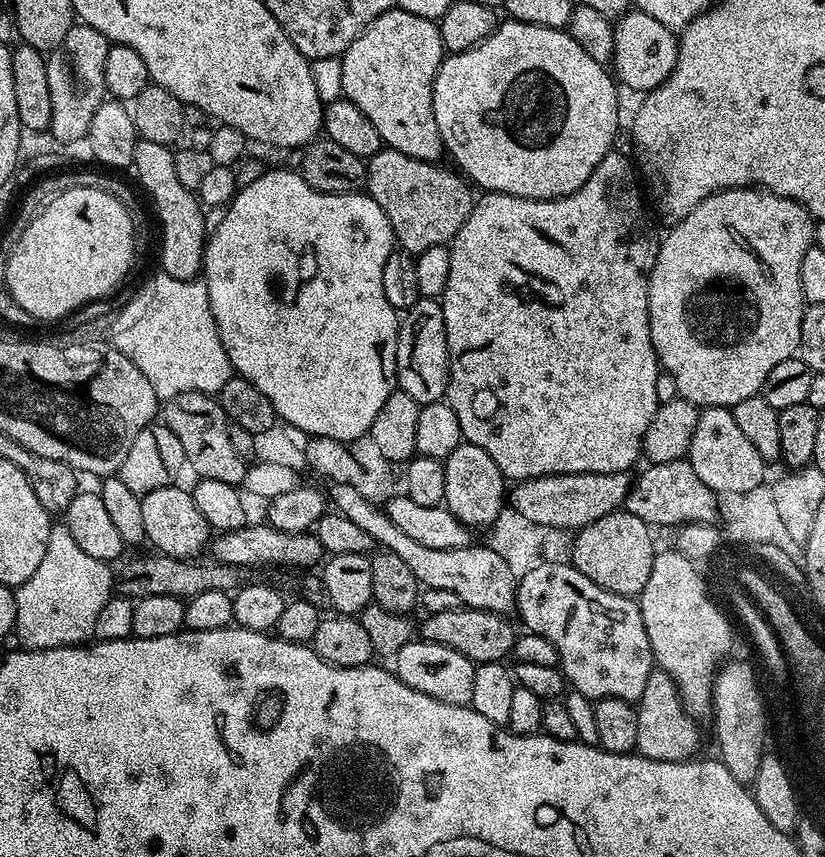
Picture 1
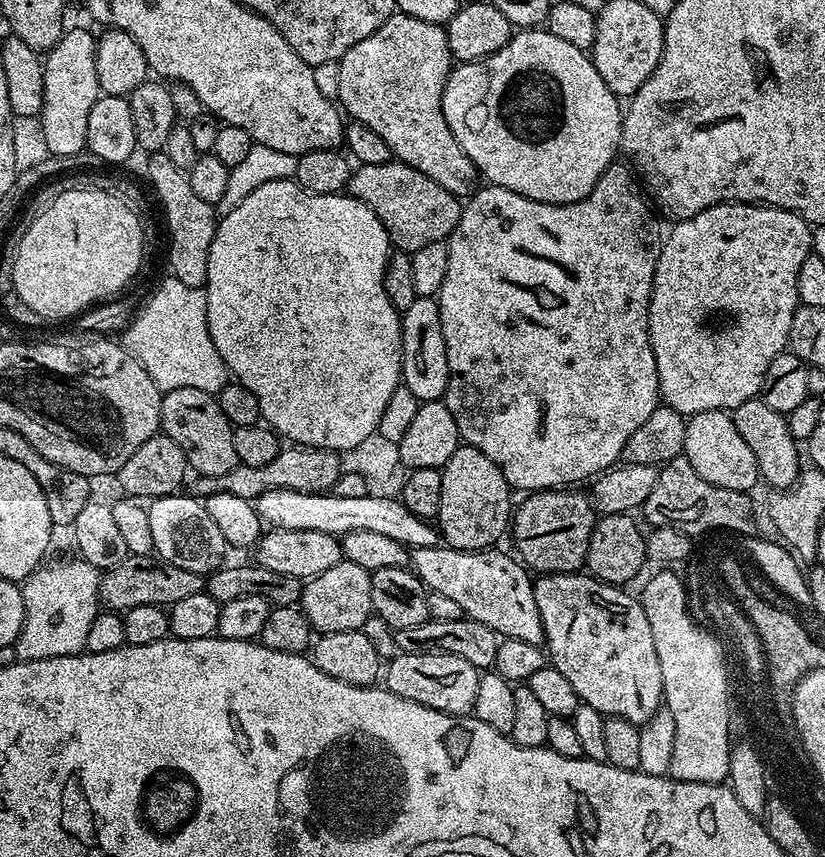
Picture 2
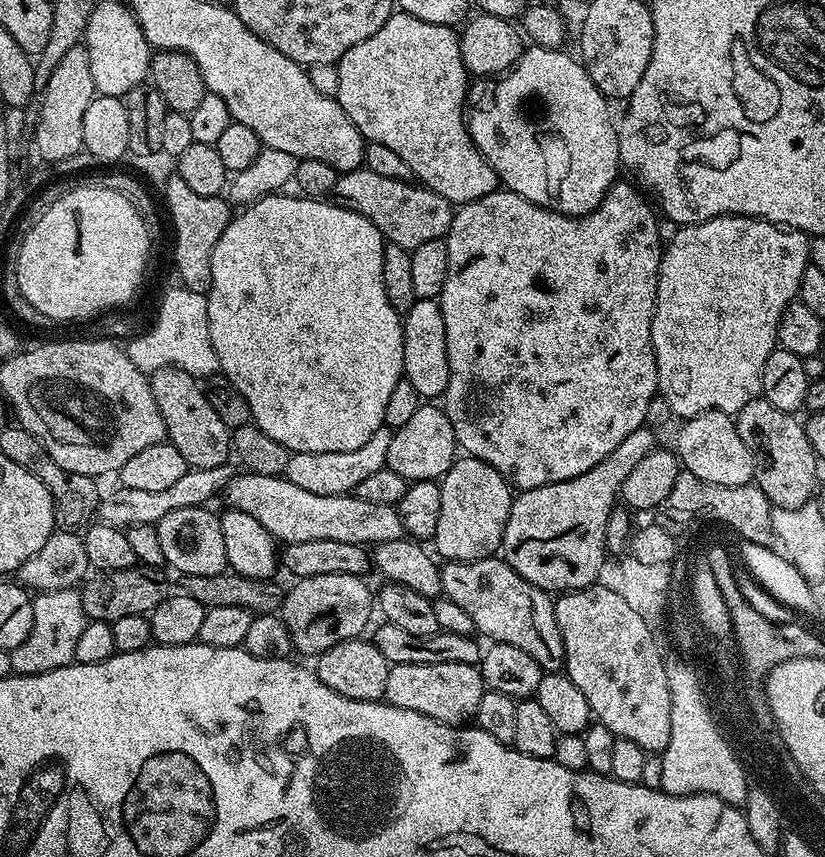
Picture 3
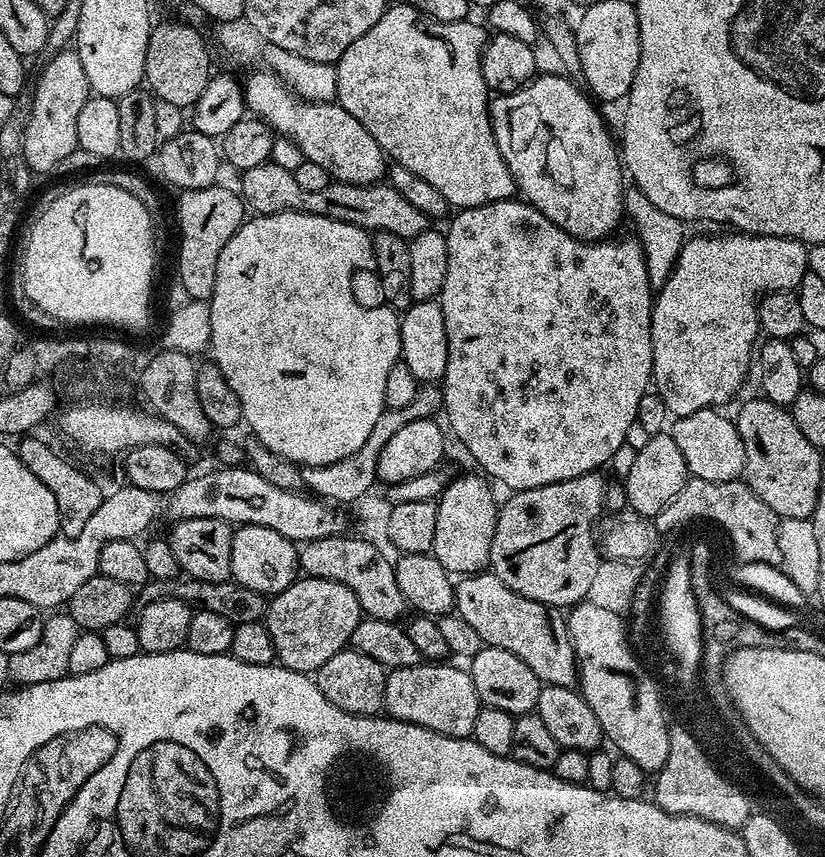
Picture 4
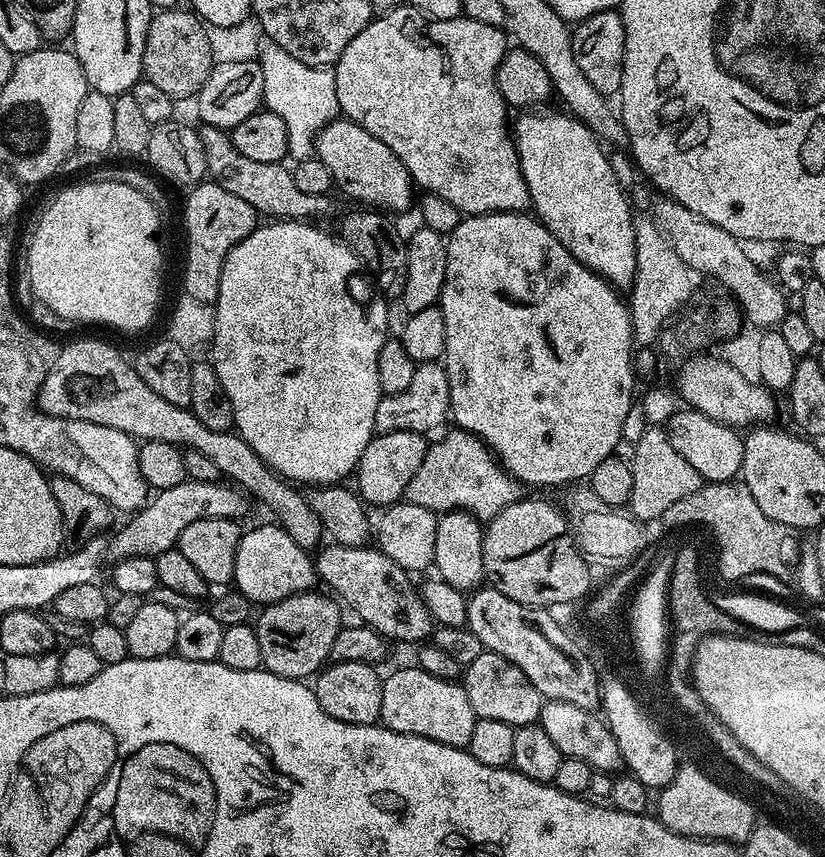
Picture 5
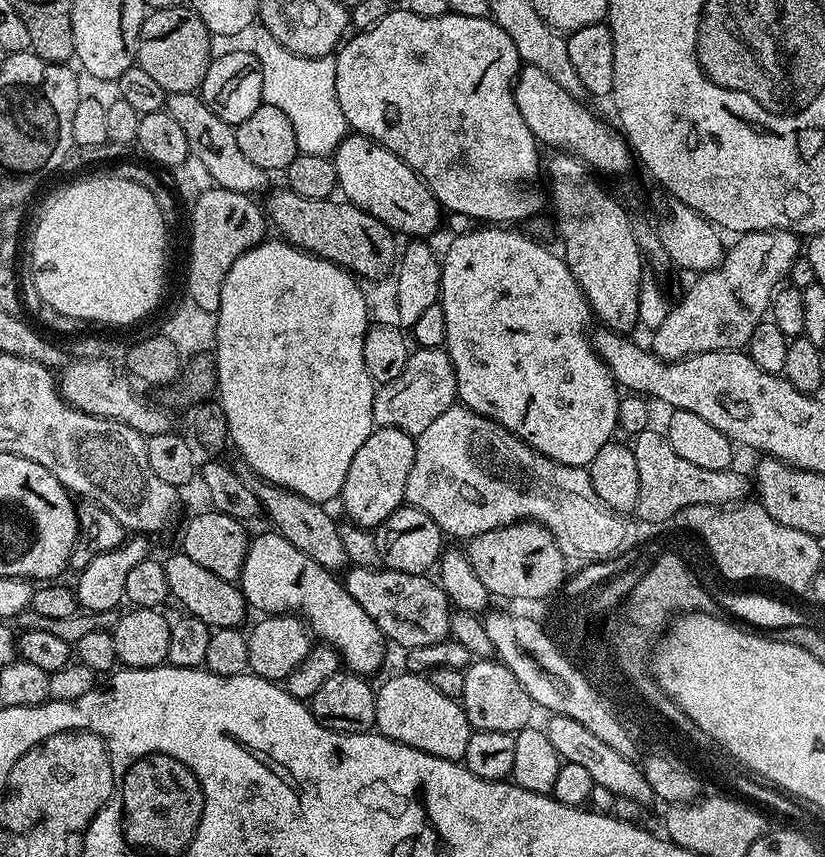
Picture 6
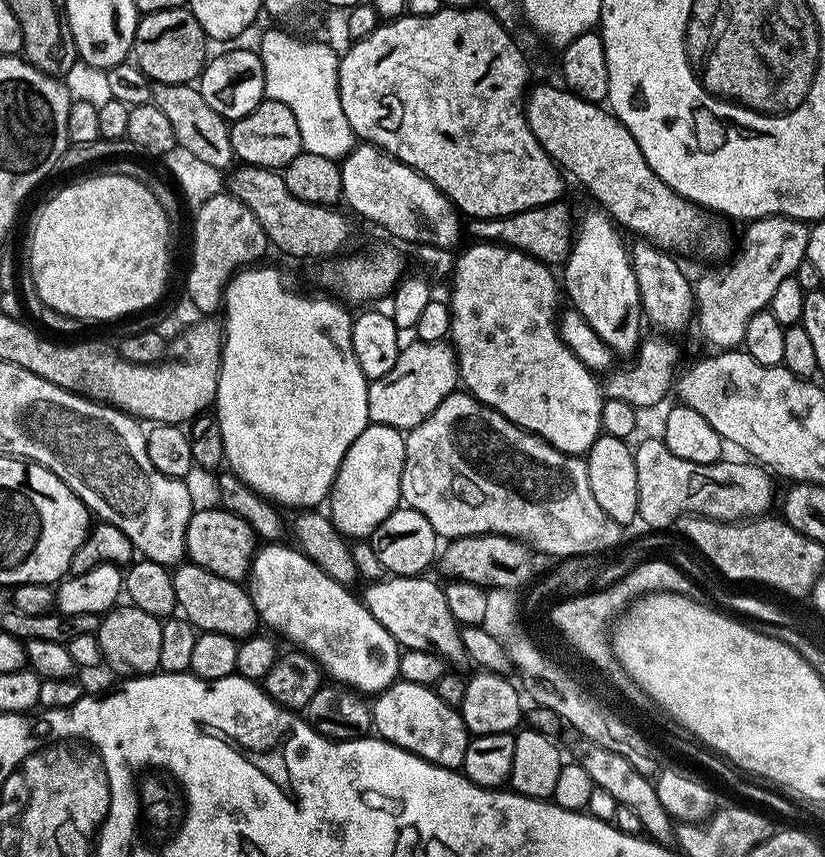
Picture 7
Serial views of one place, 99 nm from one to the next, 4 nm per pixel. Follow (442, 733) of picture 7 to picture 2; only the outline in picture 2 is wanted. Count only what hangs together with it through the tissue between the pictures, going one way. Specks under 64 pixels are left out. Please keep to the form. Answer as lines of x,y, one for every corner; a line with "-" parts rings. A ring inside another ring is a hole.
400,652
387,661
382,680
388,691
418,702
418,706
430,706
451,716
466,716
472,712
474,698
478,698
478,682
481,669
470,666
466,658
441,652

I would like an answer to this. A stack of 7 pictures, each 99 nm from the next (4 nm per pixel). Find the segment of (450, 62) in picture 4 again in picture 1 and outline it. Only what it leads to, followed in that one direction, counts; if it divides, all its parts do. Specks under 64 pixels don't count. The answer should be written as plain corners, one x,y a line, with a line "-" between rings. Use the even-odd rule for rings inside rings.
393,6
389,12
382,13
375,22
369,24
366,31
344,51
340,60
343,99
354,102
354,106
358,106
358,110
362,110
366,118
370,118
374,130
378,130
381,141
387,147
402,154
410,154
410,158
439,161
445,151
442,138
438,134
438,122
434,122
432,87
445,55
437,21
418,18
418,14
410,14

